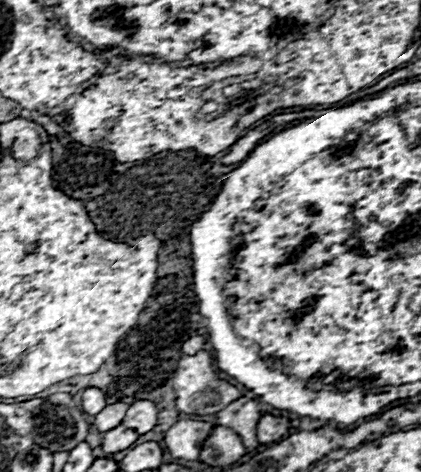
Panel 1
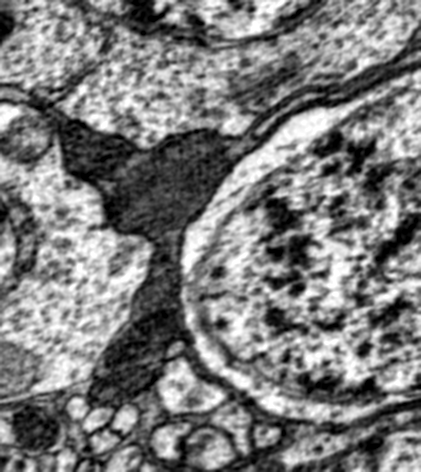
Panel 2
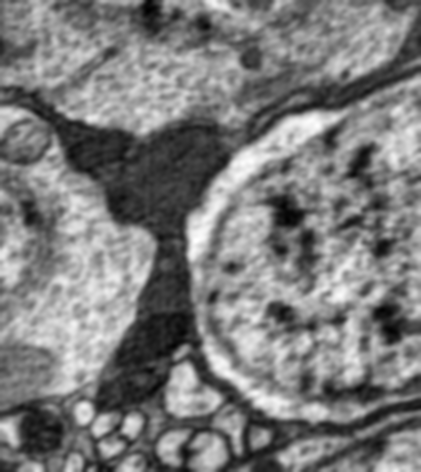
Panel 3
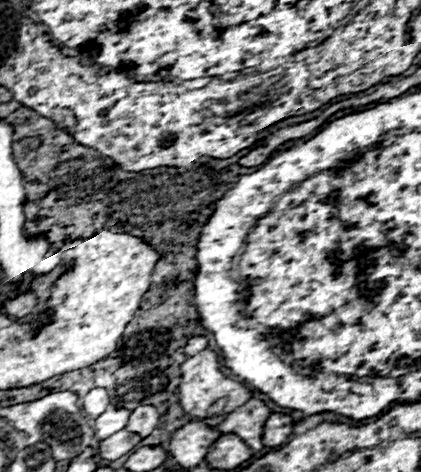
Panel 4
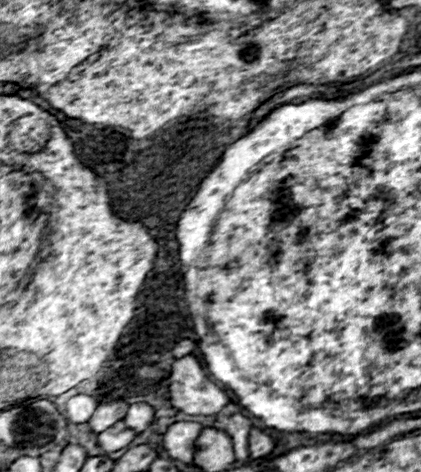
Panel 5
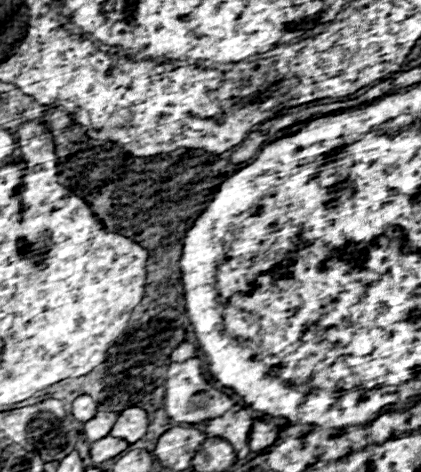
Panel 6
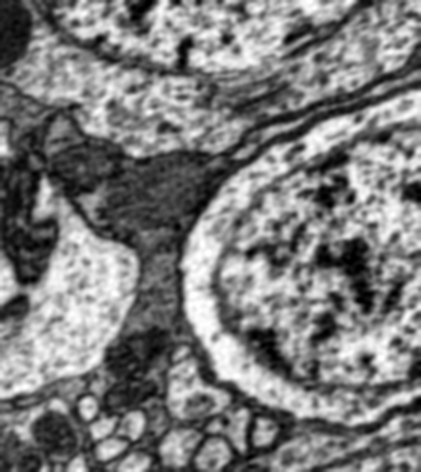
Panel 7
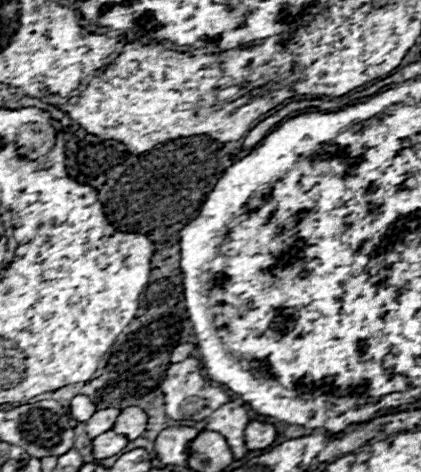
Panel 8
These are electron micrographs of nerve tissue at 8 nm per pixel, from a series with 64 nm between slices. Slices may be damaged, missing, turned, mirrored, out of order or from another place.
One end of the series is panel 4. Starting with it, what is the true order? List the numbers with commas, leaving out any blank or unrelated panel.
4, 7, 6, 1, 8, 2, 3, 5

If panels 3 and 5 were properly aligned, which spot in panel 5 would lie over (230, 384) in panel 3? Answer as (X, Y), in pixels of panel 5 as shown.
(232, 386)

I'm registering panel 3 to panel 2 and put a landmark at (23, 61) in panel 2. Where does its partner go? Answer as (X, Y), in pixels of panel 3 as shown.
(25, 67)

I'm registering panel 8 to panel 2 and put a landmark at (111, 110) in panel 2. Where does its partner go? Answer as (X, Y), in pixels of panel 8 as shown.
(114, 111)

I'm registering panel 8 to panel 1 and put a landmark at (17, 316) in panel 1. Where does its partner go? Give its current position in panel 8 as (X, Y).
(27, 309)

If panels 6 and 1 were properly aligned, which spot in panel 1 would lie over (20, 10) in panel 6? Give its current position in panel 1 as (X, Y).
(10, 17)

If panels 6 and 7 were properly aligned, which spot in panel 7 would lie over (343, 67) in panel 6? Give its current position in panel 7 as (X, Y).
(346, 66)

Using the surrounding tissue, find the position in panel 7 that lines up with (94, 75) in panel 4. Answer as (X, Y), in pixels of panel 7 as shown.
(106, 70)

